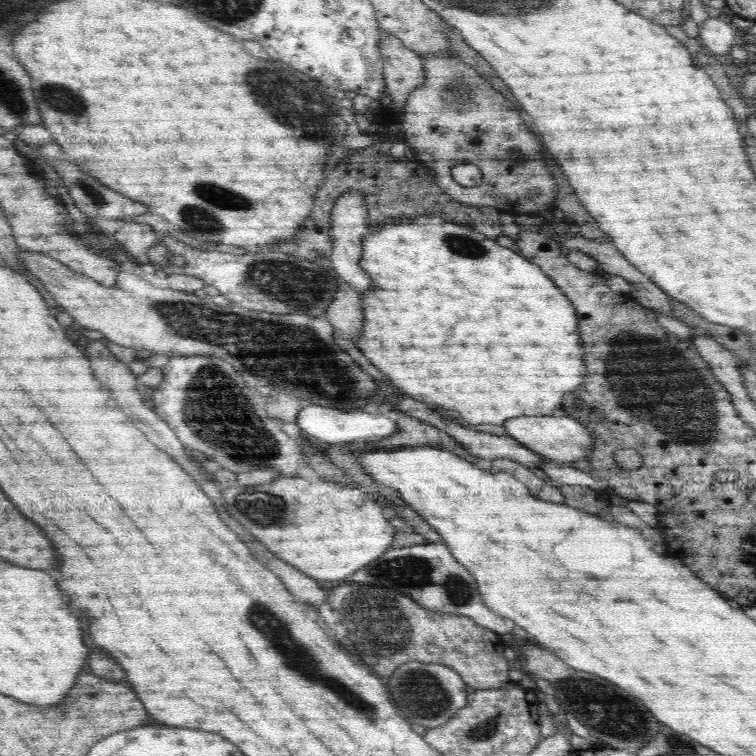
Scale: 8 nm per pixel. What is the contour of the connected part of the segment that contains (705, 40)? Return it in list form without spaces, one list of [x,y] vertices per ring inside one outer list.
[[[716,13],[699,27],[698,40],[708,54],[722,56],[730,53],[736,38],[736,26],[718,19]]]

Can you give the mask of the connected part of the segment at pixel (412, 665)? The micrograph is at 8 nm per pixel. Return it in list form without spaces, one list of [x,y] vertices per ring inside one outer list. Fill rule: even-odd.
[[[414,660],[400,664],[393,674],[388,686],[392,692],[392,698],[398,710],[404,714],[404,718],[414,724],[420,724],[426,728],[442,726],[463,706],[466,706],[469,696],[466,692],[467,684],[454,668]]]

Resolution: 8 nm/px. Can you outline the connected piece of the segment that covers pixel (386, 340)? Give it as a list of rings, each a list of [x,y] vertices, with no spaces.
[[[410,217],[388,218],[384,224],[380,225],[381,229],[379,231],[366,233],[364,240],[361,241],[362,249],[364,249],[364,256],[360,258],[360,260],[362,260],[362,268],[364,268],[364,270],[370,274],[370,278],[374,280],[374,292],[370,292],[370,294],[364,296],[364,316],[366,316],[366,322],[364,322],[362,340],[358,342],[358,348],[364,352],[364,356],[366,356],[378,370],[382,370],[398,388],[402,388],[402,390],[404,390],[406,394],[410,394],[412,398],[424,400],[424,402],[434,402],[434,404],[438,404],[440,408],[448,410],[448,414],[452,414],[452,416],[456,416],[456,418],[462,418],[462,420],[466,420],[466,423],[470,422],[471,425],[496,424],[496,426],[502,426],[504,420],[510,420],[512,416],[550,416],[550,414],[553,414],[552,410],[558,411],[554,414],[561,413],[564,398],[566,398],[568,394],[572,394],[576,388],[582,388],[585,380],[585,347],[582,345],[582,342],[580,342],[580,333],[578,333],[577,328],[577,312],[574,310],[572,303],[569,302],[568,297],[562,293],[560,288],[556,286],[556,283],[548,278],[548,275],[544,274],[544,271],[542,271],[538,265],[528,261],[526,257],[514,253],[514,251],[509,248],[498,245],[495,240],[488,239],[484,234],[474,229],[472,230],[470,227],[465,227],[455,222],[452,223],[451,221],[442,222],[440,218],[420,217],[414,218],[414,220],[408,220],[408,218]]]

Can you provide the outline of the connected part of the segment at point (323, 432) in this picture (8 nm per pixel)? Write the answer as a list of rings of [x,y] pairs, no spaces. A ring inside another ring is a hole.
[[[318,404],[314,406],[306,406],[302,408],[297,414],[295,422],[301,428],[302,431],[325,446],[340,445],[344,442],[352,442],[353,444],[358,442],[372,442],[385,439],[393,432],[399,431],[399,425],[397,420],[402,414],[392,414],[392,412],[386,412],[386,414],[371,414],[362,411],[362,409],[354,408],[348,410],[348,412],[342,412],[335,408],[322,408]]]

